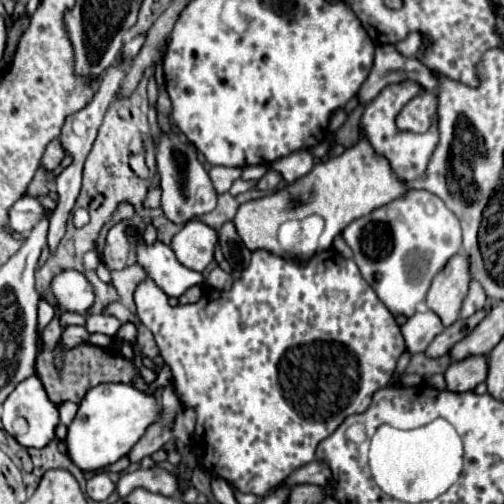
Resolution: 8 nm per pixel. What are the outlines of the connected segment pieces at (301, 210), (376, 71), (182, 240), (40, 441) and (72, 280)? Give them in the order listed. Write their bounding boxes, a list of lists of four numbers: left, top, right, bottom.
[[233,130,409,256],[359,44,439,104],[171,220,219,272],[3,374,59,448],[51,270,93,314]]

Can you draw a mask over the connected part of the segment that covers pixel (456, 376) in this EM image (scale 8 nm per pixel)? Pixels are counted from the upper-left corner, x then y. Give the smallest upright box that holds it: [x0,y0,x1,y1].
[447,356,489,392]

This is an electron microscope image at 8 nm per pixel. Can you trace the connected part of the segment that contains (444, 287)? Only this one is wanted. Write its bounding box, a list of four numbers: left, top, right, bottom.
[427,252,469,326]

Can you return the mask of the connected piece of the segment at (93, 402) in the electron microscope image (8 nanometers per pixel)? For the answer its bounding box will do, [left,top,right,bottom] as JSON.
[67,384,163,470]

